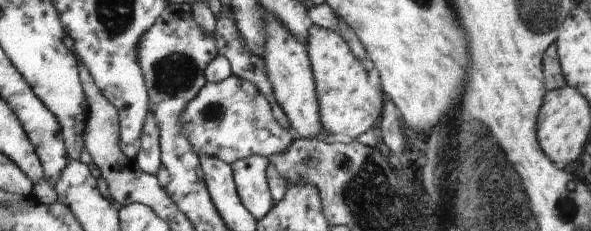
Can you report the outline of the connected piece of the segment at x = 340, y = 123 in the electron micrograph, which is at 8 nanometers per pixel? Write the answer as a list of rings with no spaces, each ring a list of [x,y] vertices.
[[[312,24],[307,30],[306,46],[321,126],[330,134],[348,135],[354,140],[378,125],[383,110],[384,92],[379,86],[368,82],[369,74],[340,34]]]

